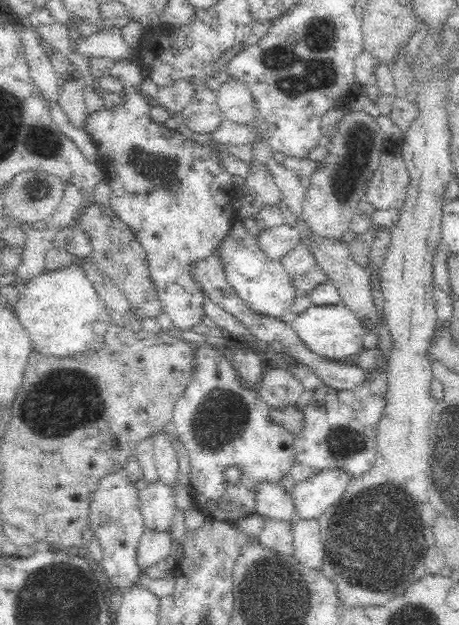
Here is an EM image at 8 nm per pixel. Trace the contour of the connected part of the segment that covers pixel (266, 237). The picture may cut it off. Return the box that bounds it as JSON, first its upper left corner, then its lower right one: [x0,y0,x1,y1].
[255,225,301,261]

